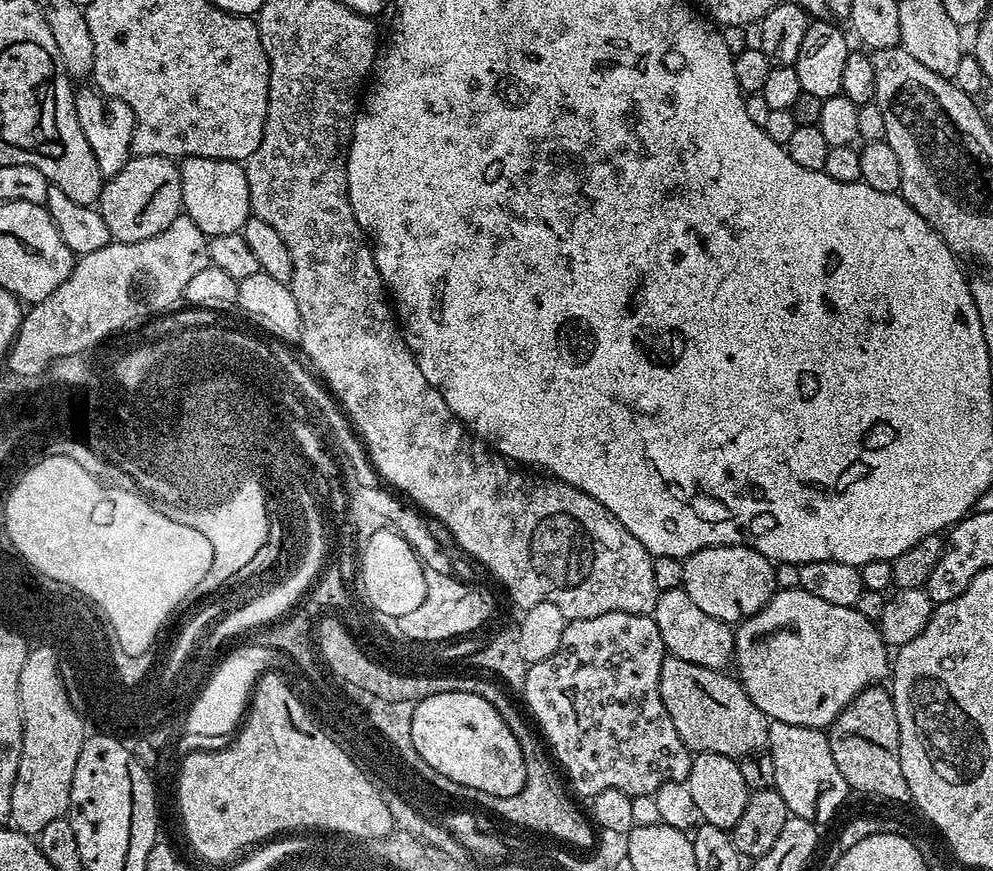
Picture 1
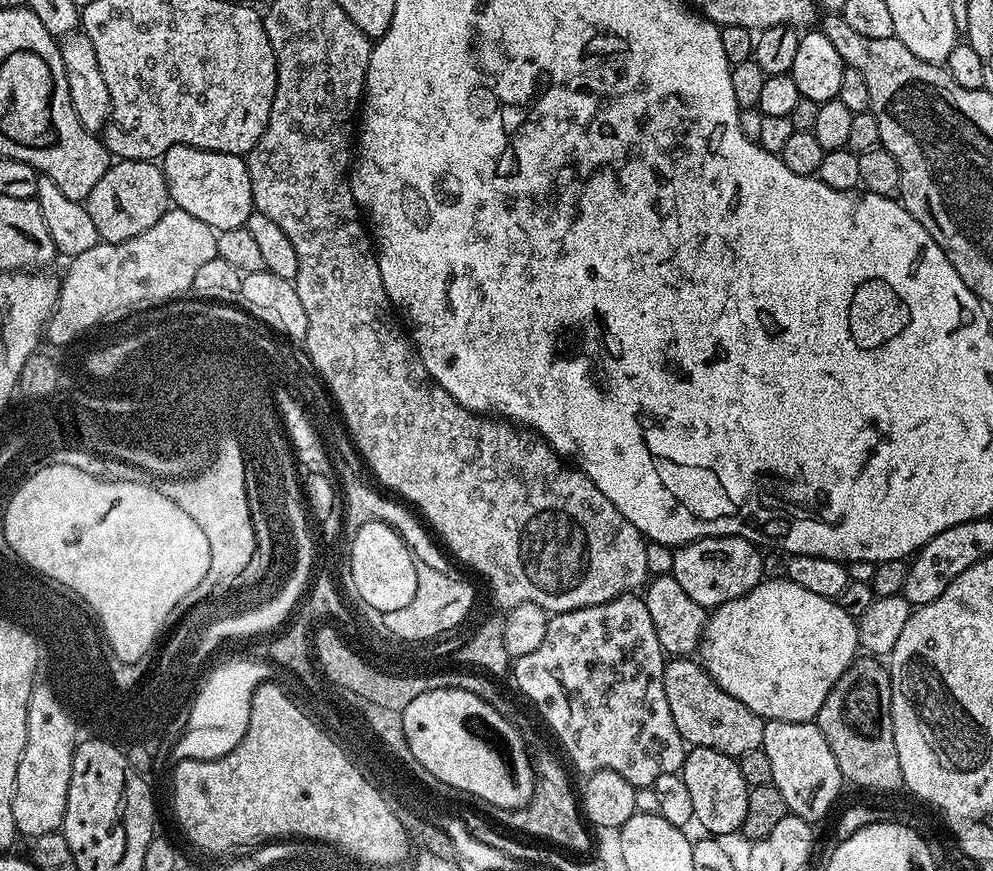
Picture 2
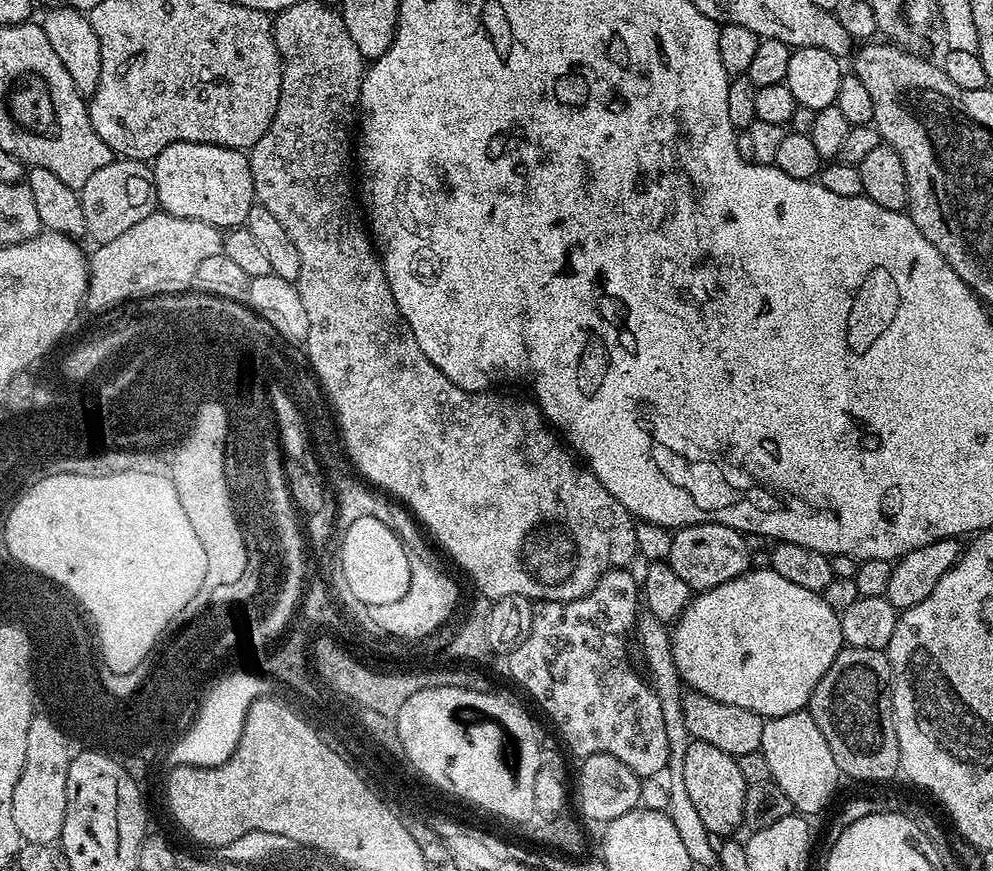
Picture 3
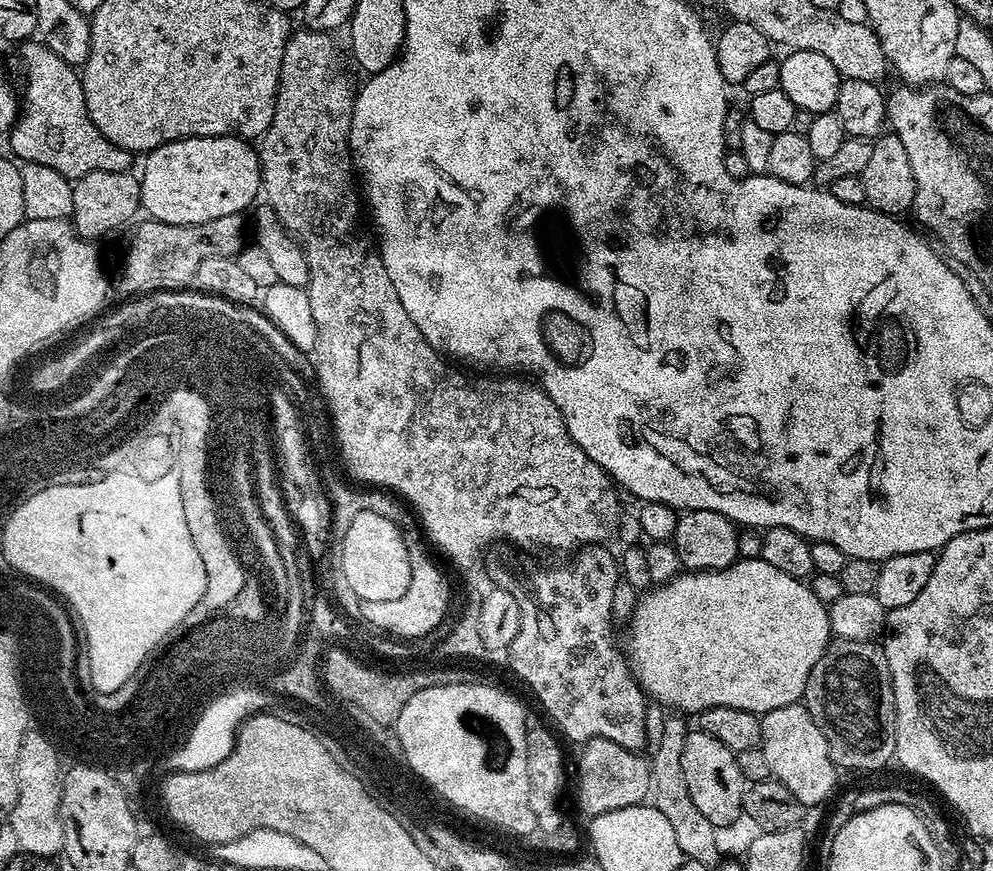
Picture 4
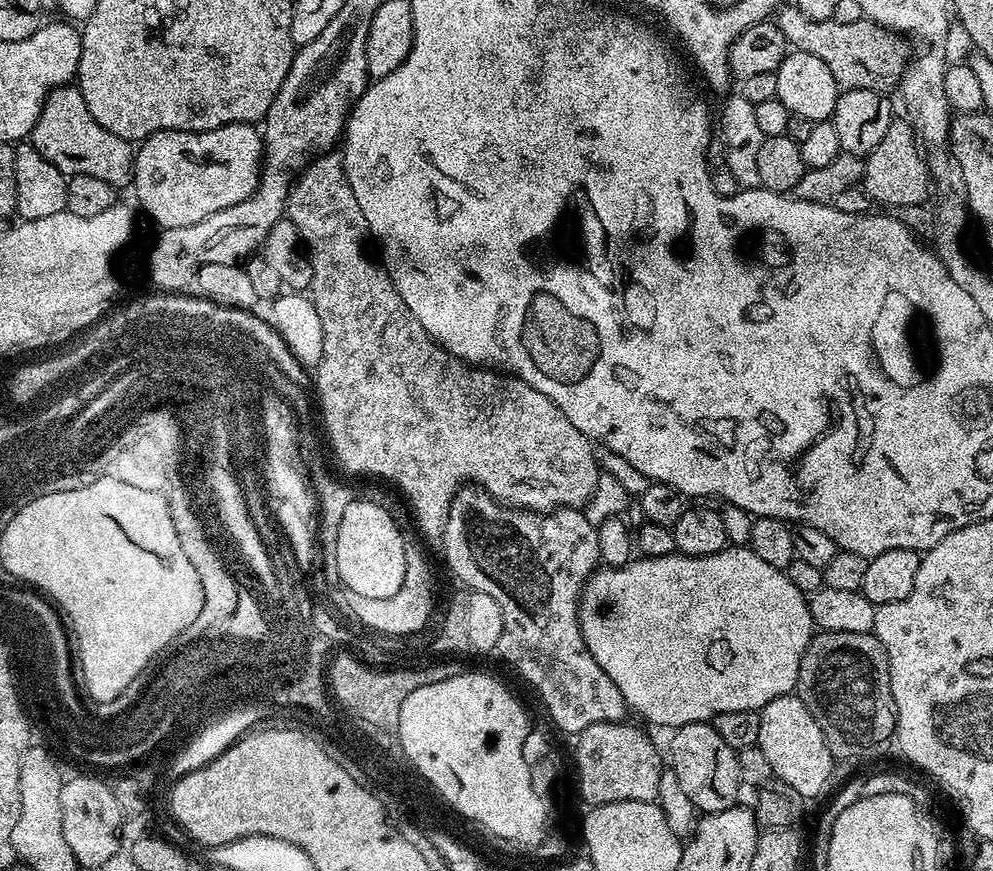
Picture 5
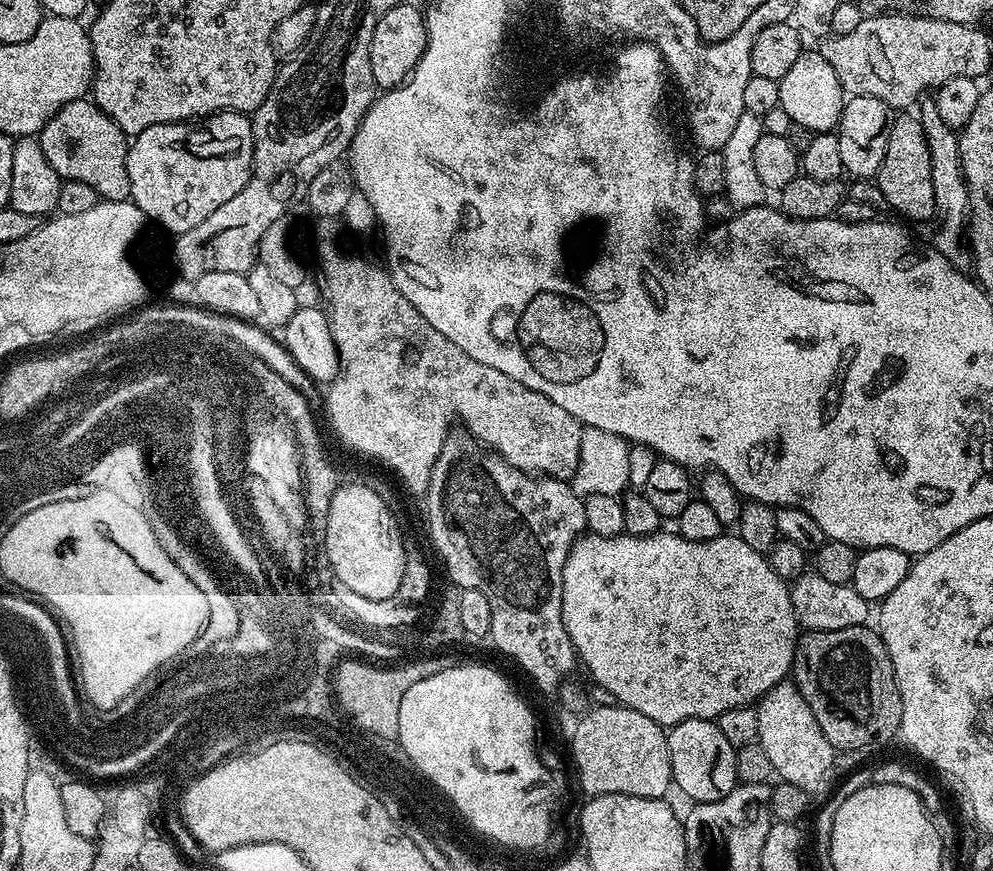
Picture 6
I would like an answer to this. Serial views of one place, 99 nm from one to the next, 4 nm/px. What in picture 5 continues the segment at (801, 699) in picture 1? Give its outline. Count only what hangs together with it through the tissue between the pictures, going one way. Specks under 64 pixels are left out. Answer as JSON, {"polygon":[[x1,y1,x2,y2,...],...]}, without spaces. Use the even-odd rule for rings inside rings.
{"polygon":[[729,546,718,550,718,554,705,556,654,556,651,558,633,558,621,568,609,566,597,567,592,577,584,584,580,593,580,629,582,638,588,647,588,653,610,674,610,682,622,690,622,698,629,709,632,708,640,716,645,716,652,724,661,724,667,730,675,730,687,724,703,724,710,722,718,714,726,714,730,710,750,710,759,712,766,702,774,702,774,698,789,695,798,682,798,666,802,666,802,654,806,654,808,644,814,635,812,615,808,609,808,596,790,582,787,571,770,566,770,562,762,562,758,554,754,554,748,546]]}

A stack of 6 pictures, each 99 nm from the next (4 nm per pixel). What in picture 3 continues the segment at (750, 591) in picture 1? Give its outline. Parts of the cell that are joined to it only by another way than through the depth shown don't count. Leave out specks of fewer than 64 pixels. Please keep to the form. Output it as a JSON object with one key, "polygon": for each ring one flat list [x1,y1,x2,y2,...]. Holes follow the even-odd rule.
{"polygon":[[718,522,691,524,672,532,670,554,666,562,674,574,678,574,678,578,692,588,693,593,708,592,714,586,722,586,722,582,730,582,749,571,750,547,747,542,745,533]]}

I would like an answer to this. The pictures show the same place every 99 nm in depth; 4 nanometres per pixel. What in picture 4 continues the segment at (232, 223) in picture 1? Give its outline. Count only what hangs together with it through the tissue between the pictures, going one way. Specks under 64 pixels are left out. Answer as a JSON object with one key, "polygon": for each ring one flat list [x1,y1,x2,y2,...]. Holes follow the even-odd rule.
{"polygon":[[191,136,158,146,143,157,144,169,138,172,141,209,151,219,167,224,205,224,247,213,247,208,257,203,256,195,259,197,262,192,260,154,248,144,251,143,239,136]]}

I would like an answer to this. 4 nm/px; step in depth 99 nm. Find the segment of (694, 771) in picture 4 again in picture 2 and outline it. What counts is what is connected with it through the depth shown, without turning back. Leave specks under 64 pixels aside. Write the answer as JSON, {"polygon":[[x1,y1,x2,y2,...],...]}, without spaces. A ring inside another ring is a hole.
{"polygon":[[689,747,684,757,682,777,690,790,695,823,700,823,708,831,705,833,725,838,731,832,739,833,743,829,749,787,733,757,718,750]]}

